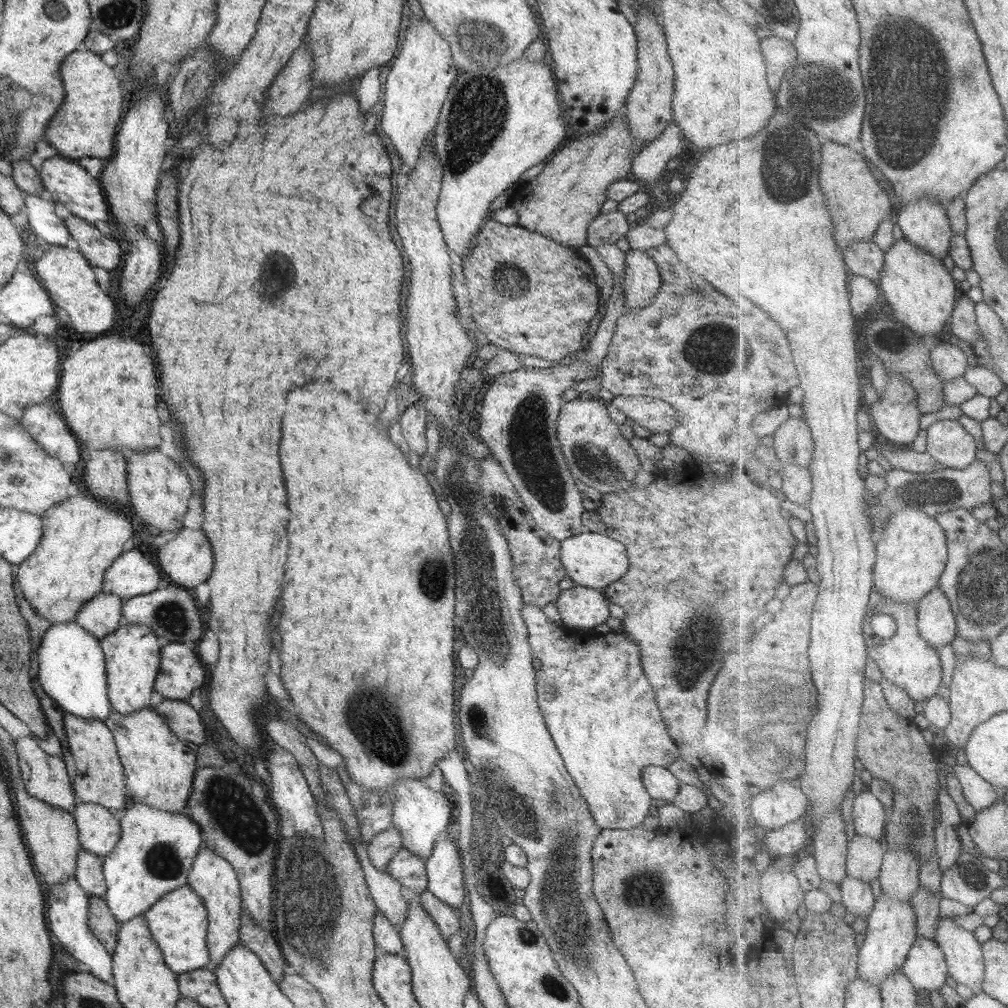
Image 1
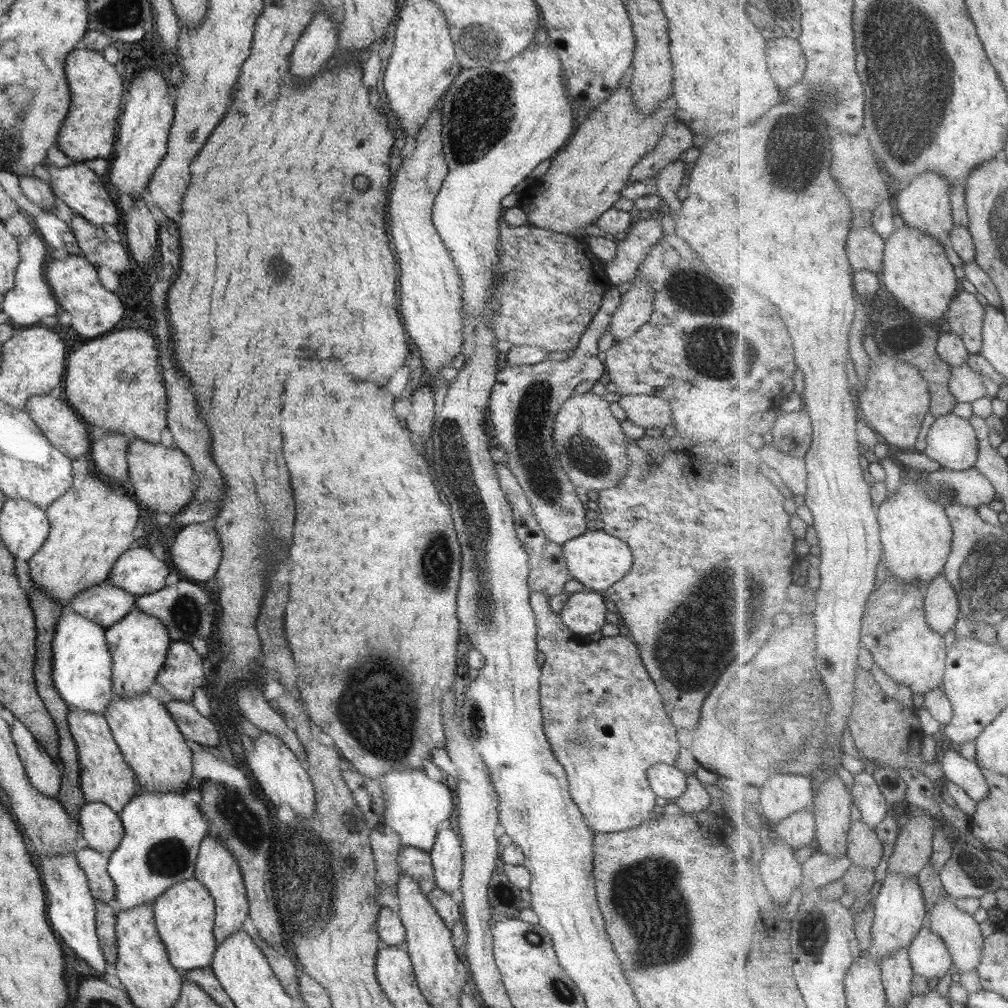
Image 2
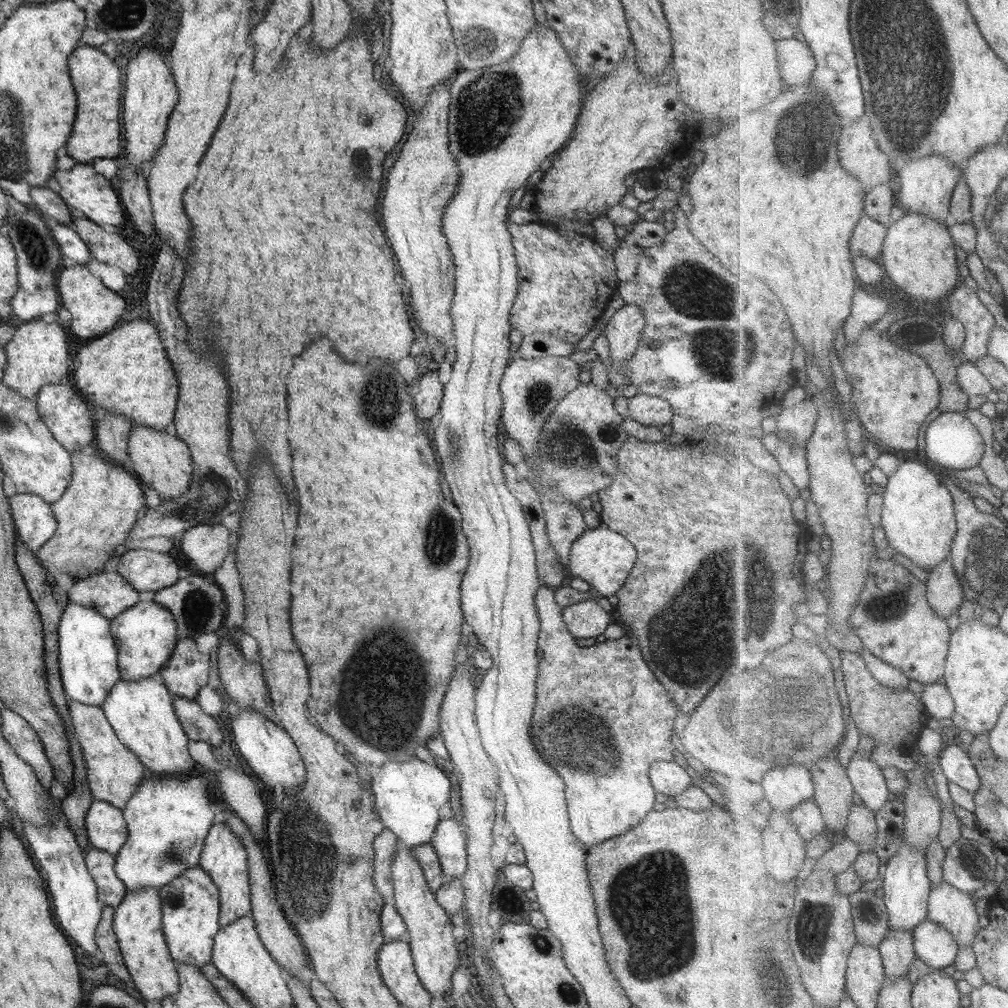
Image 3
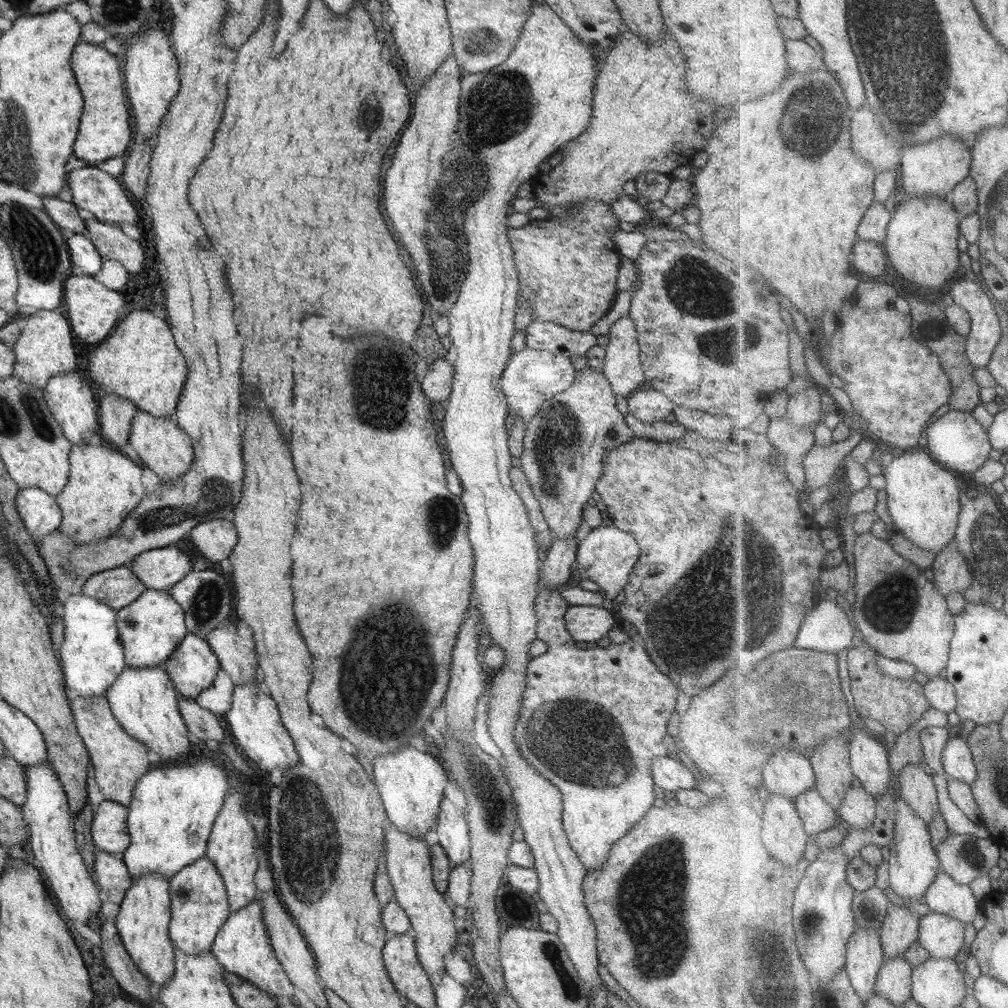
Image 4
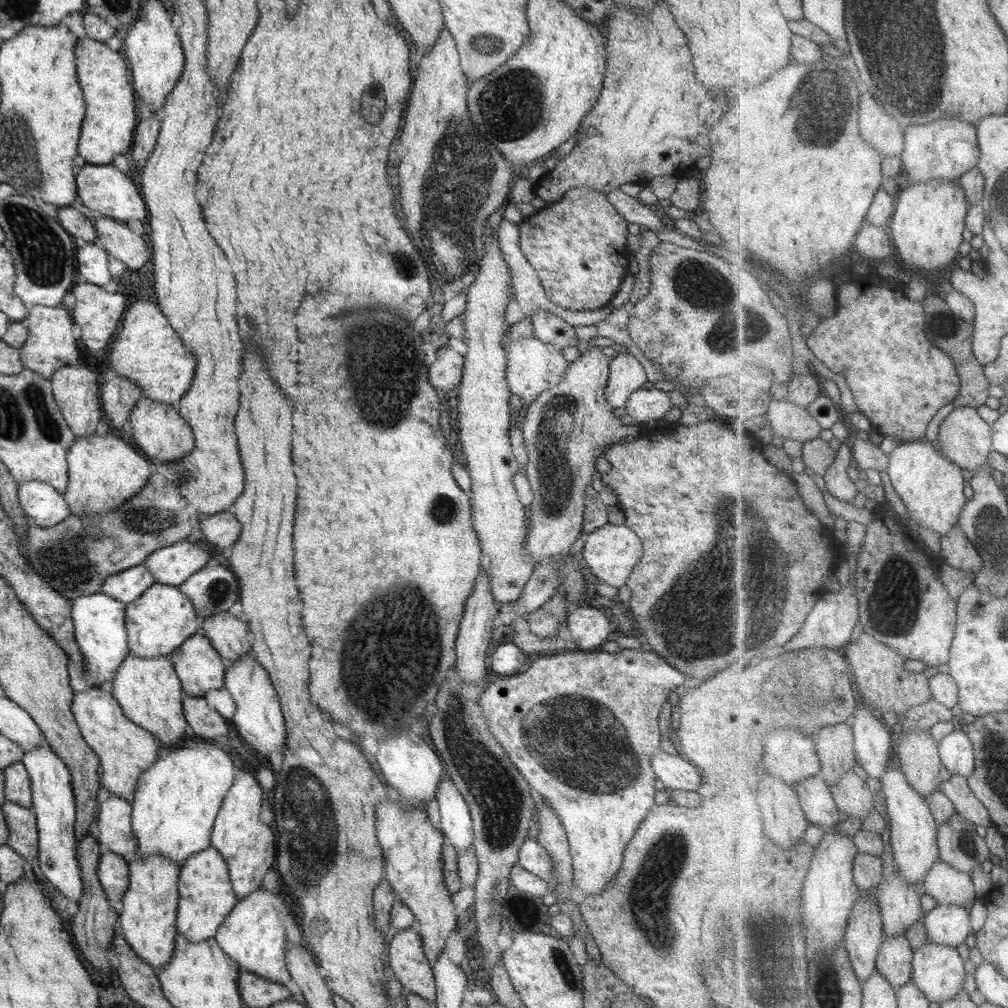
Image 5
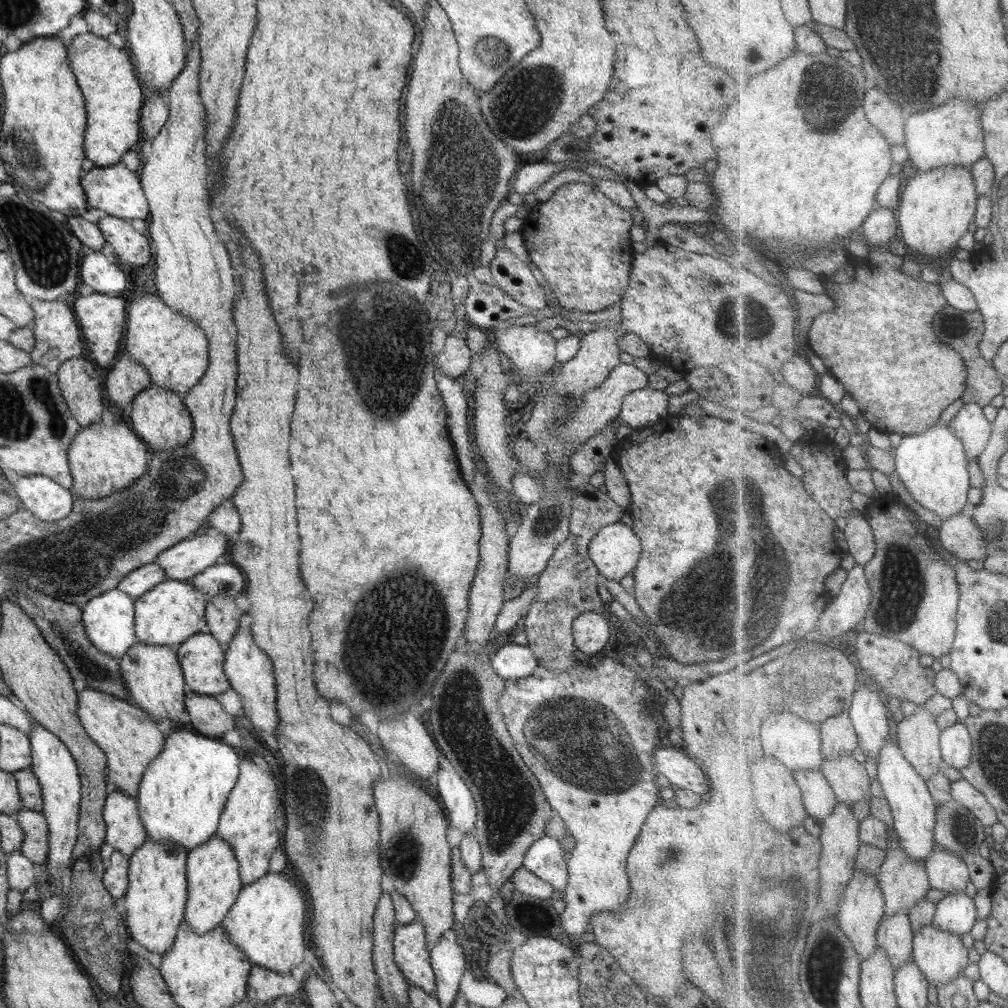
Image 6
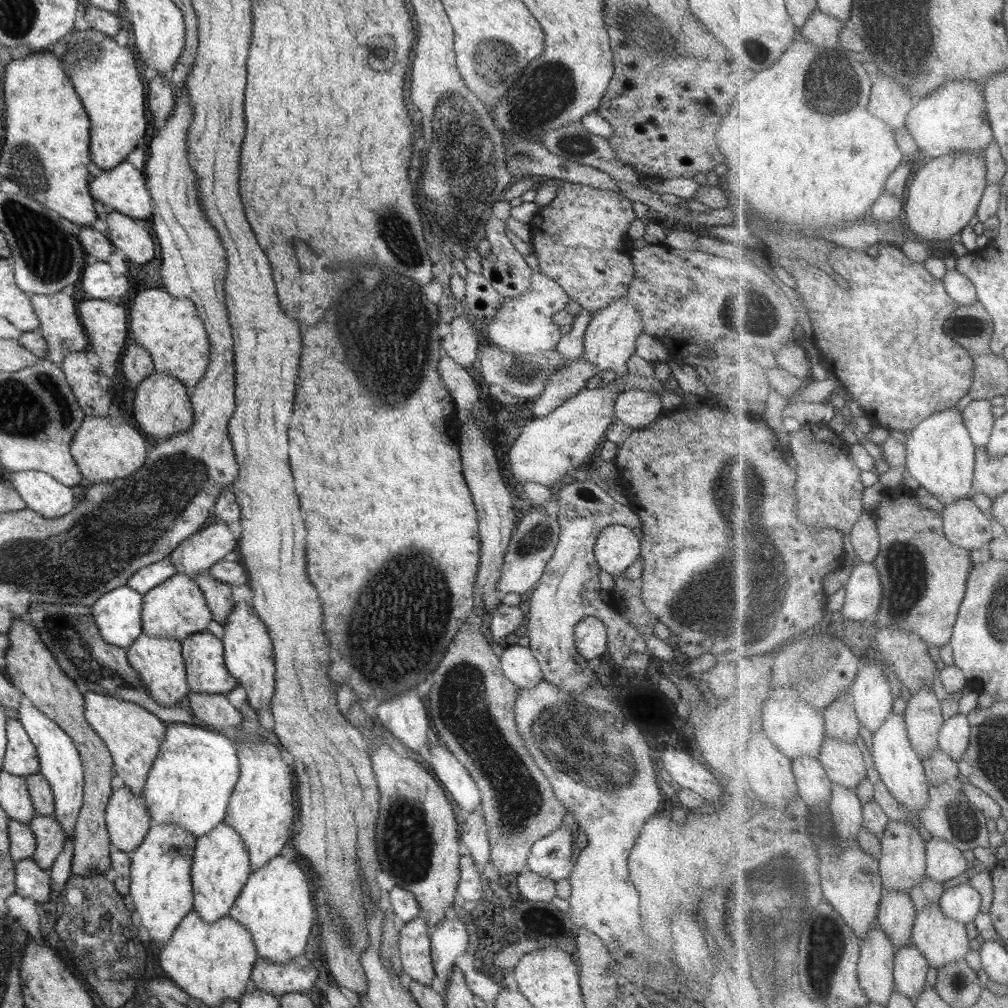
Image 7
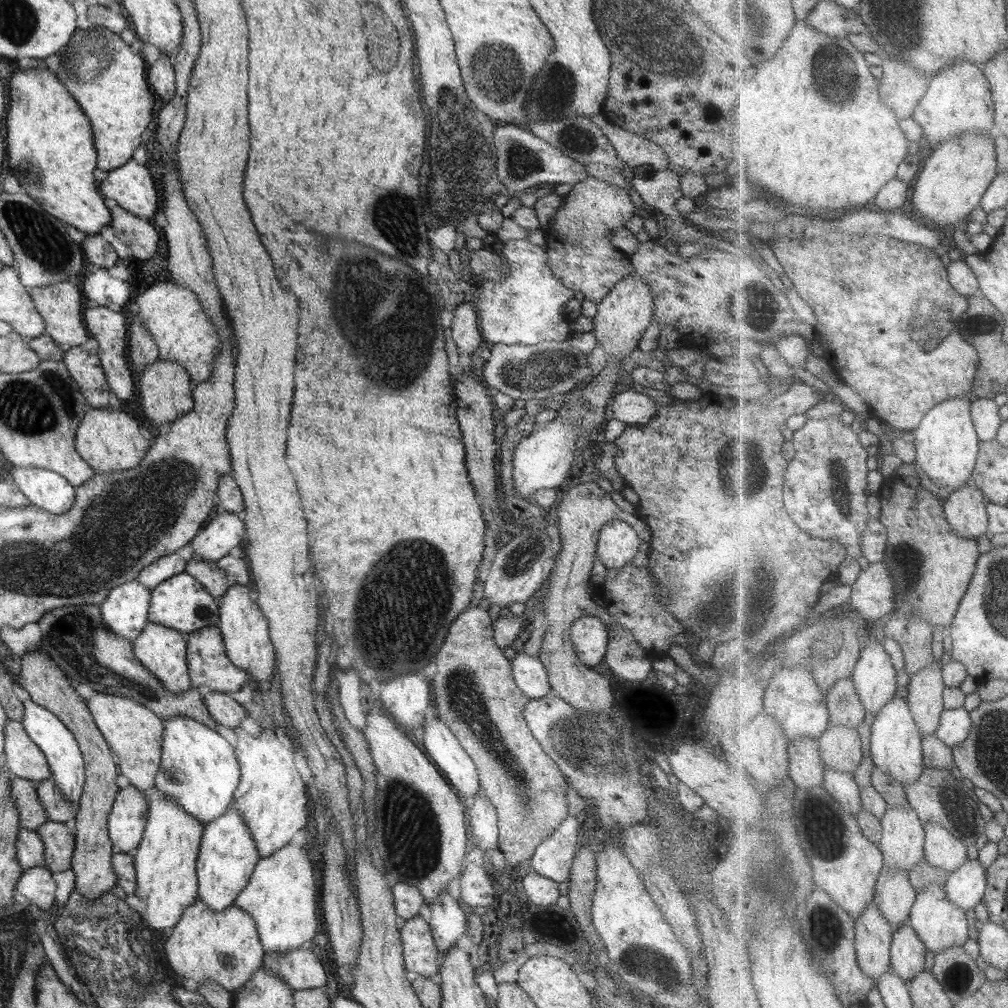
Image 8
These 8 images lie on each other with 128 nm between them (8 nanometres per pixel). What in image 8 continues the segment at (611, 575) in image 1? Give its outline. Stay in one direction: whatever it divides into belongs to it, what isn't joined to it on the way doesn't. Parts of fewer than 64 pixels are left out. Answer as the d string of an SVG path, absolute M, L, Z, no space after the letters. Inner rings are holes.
M613 520L600 530L595 554L607 569L622 568L632 562L640 542L633 526L622 520Z

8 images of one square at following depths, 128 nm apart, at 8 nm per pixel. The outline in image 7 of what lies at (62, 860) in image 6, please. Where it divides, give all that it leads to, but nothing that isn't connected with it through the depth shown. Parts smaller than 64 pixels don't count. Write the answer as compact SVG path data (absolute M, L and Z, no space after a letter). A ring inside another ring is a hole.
M25 695L20 698L20 708L18 708L17 714L19 722L36 747L40 763L39 773L49 782L52 789L56 811L53 818L60 823L67 838L73 838L78 814L83 805L83 766L78 749L74 746L72 738L50 718L41 714L40 710L37 710Z

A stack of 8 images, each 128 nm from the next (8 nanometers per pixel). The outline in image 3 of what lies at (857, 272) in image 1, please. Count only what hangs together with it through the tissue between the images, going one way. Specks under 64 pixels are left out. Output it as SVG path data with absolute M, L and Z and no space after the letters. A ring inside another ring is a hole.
M866 214L865 218L857 227L852 240L852 252L854 257L867 256L874 261L882 262L883 252L885 251L886 240L890 229L882 222L874 221Z

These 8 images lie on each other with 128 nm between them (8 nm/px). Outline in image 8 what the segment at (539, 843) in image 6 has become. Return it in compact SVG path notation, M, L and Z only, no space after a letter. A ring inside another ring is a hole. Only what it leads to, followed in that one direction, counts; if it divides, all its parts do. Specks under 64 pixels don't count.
M568 816L558 829L536 847L529 858L529 866L540 876L557 883L569 880L571 866L580 848L580 817Z

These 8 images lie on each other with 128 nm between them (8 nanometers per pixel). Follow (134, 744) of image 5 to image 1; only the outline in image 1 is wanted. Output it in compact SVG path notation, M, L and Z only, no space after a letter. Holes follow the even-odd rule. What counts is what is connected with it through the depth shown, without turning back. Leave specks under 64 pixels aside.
M69 713L64 714L63 727L68 750L76 766L76 770L70 772L75 794L78 794L83 803L100 804L110 810L112 815L121 815L129 805L129 800L125 789L124 767L112 731L103 721L84 719Z

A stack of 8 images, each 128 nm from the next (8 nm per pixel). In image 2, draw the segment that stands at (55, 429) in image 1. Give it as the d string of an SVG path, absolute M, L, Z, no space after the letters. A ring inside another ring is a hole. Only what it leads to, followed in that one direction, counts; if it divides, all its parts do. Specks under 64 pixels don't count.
M61 390L33 396L28 399L23 409L40 427L42 434L52 443L52 446L60 450L62 454L72 460L86 455L88 448L90 448L90 442L88 441L90 430L77 412L65 401L65 395Z

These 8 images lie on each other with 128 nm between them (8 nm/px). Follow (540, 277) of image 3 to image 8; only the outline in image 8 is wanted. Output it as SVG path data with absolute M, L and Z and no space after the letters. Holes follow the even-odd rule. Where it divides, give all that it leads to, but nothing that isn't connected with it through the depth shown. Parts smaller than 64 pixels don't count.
M590 175L586 180L576 183L562 198L562 208L554 214L554 222L544 231L546 235L544 248L548 265L556 279L560 279L564 286L573 292L582 292L582 296L589 301L600 303L616 283L626 279L632 273L633 268L628 254L612 246L608 235L612 230L625 227L626 222L639 212L630 201L628 191Z

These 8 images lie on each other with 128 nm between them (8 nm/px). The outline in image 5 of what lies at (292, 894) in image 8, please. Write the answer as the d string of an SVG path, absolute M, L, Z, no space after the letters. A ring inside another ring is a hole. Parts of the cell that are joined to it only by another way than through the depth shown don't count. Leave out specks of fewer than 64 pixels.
M260 885L234 905L214 936L218 946L236 963L240 971L252 972L281 985L291 980L285 957L288 939L278 911L286 907L291 913L293 907L284 904L284 897L285 892L269 893Z

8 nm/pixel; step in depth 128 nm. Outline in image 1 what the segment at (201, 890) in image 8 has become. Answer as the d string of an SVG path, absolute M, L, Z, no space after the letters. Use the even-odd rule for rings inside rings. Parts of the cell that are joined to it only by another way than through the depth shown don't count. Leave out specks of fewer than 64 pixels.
M188 885L166 893L142 915L170 970L179 975L190 970L205 969L209 965L207 910L202 899Z

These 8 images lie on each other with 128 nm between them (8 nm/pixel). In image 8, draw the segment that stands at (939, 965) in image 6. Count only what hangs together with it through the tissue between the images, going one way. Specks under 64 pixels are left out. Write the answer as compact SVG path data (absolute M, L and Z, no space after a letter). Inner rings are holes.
M941 878L940 881L935 883L930 883L928 888L925 888L919 893L917 903L915 904L912 916L910 918L910 923L919 931L920 938L927 943L929 950L933 951L935 954L938 952L944 952L953 946L966 946L968 944L968 932L970 932L970 920L968 920L968 914L962 906L958 906L952 899L948 896L946 883L942 886Z

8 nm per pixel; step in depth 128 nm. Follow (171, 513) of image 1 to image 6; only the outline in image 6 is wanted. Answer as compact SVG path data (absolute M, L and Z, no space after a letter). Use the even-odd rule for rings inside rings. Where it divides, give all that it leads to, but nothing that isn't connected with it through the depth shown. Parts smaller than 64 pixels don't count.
M151 383L146 390L140 391L128 407L130 424L136 436L143 440L153 451L166 451L182 446L193 435L193 420L183 399L167 388Z

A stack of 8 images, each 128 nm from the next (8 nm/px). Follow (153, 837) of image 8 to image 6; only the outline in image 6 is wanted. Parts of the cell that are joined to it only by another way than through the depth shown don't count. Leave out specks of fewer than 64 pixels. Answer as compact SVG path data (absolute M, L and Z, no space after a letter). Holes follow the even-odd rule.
M148 838L147 841L134 854L129 856L129 885L124 895L124 908L126 908L127 932L129 936L139 942L154 954L166 954L174 944L179 926L183 923L184 909L187 901L186 863L190 850L176 842L158 841Z

